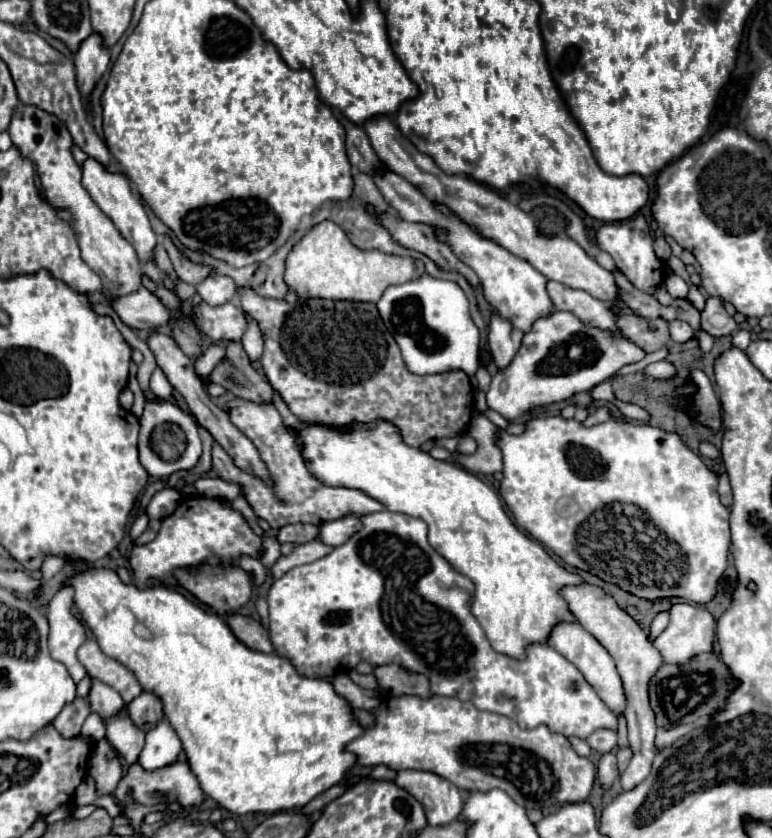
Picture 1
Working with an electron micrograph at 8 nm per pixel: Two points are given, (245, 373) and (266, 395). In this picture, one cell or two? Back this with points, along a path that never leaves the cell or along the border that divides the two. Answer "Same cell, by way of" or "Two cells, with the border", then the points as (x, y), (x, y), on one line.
Same cell, by way of (256, 383)

